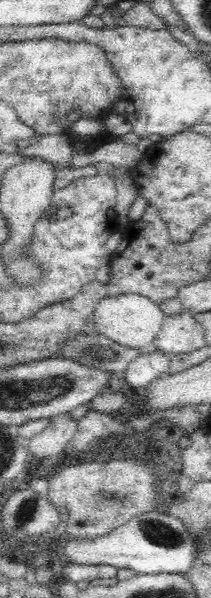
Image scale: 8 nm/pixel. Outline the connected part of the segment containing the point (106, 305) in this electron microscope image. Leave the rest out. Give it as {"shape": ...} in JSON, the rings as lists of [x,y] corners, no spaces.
{"shape":[[[137,293],[114,294],[102,298],[94,311],[94,324],[98,333],[120,345],[134,349],[150,348],[162,328],[165,315],[158,304]]]}

